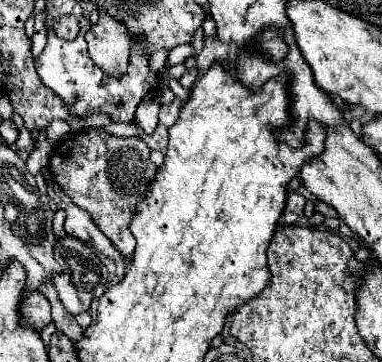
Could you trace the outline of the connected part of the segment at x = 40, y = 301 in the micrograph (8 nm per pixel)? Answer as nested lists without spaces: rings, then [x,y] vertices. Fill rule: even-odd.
[[[31,293],[31,297],[25,297],[19,307],[19,317],[21,325],[41,331],[45,325],[51,323],[51,309],[49,301],[43,293]]]

